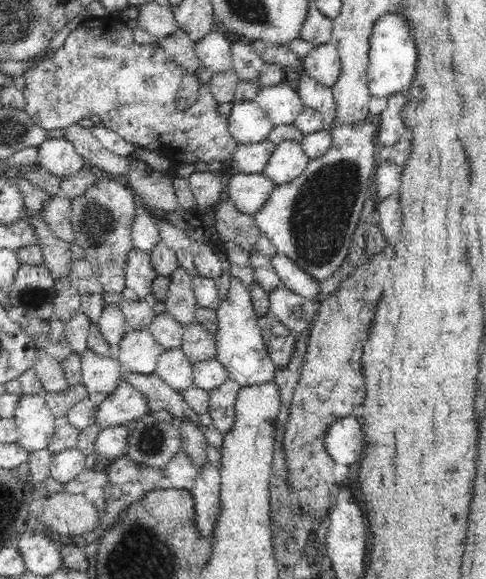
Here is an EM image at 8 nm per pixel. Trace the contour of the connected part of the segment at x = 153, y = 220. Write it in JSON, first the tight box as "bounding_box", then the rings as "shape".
{"bounding_box":[131,204,161,253],"shape":[[[139,204],[136,206],[133,219],[131,239],[136,249],[146,253],[161,242],[157,228],[157,216]]]}

